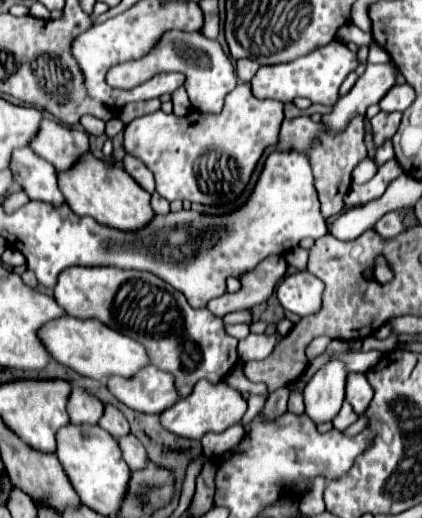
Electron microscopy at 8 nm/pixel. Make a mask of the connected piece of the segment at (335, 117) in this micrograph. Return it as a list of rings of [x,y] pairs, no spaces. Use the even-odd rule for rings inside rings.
[[[395,63],[367,65],[365,73],[357,79],[353,89],[347,95],[339,97],[331,113],[321,117],[323,127],[329,127],[329,131],[345,131],[345,127],[355,115],[365,115],[367,107],[379,103],[385,91],[395,85],[397,71],[399,69]]]

